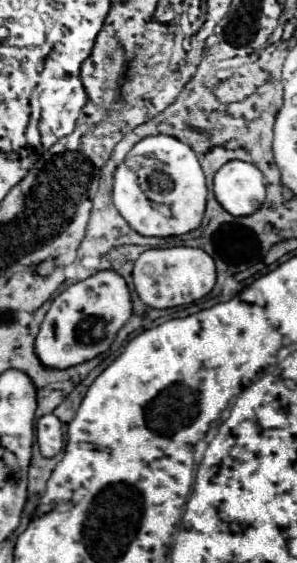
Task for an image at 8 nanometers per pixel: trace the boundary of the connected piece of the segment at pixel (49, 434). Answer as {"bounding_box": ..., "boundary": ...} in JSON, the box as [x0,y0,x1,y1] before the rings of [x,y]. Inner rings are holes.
{"bounding_box":[36,414,64,458],"boundary":[[[54,414],[42,416],[36,424],[36,438],[38,438],[42,456],[46,456],[46,458],[56,456],[64,446],[64,434],[62,434],[60,420]]]}

